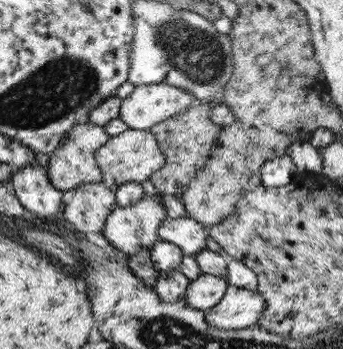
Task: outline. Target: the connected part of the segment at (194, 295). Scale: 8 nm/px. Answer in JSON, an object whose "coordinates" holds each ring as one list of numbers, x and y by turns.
{"coordinates":[[200,273,194,281,187,283,183,296,184,302,192,309,206,311,218,303,226,290,226,286,224,277]]}

